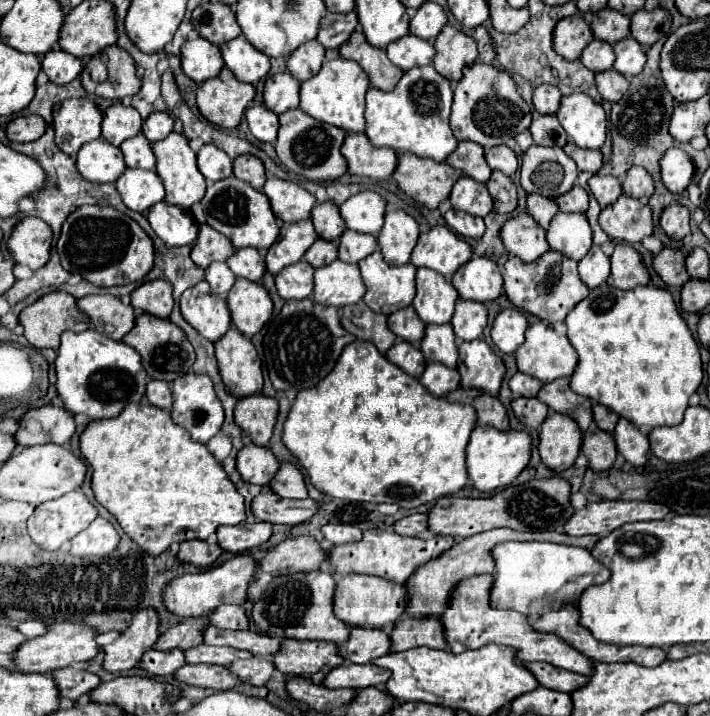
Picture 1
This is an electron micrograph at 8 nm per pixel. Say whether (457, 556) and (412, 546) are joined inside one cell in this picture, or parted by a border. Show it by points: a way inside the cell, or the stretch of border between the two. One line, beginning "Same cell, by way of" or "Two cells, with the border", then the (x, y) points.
Two cells, with the border (405, 585), (408, 579), (420, 567), (437, 559), (448, 549), (455, 546), (456, 543)

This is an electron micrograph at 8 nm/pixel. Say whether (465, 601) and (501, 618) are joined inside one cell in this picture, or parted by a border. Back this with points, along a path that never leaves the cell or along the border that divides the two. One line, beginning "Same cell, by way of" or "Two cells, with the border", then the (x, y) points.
Same cell, by way of (481, 617)

